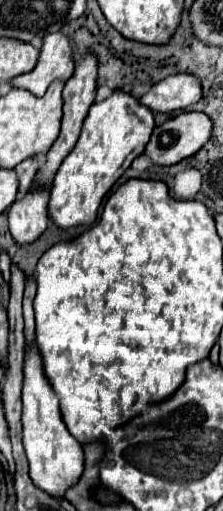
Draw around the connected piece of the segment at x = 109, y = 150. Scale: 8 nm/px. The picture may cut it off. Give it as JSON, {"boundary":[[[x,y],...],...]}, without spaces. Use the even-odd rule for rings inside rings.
{"boundary":[[[114,91],[102,103],[94,103],[82,125],[82,133],[76,147],[72,149],[72,155],[64,159],[50,187],[48,201],[50,219],[60,229],[94,223],[104,195],[130,167],[130,163],[144,153],[152,129],[154,129],[152,111],[148,111],[148,107],[142,107],[138,99],[132,97],[130,93]]]}

